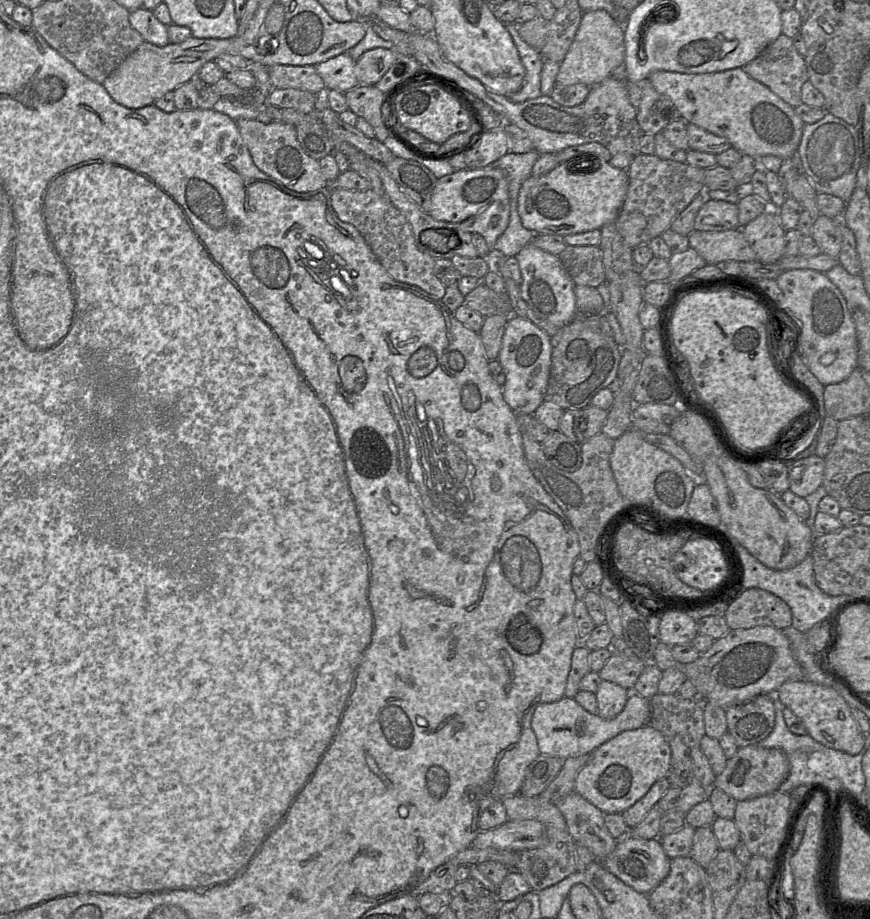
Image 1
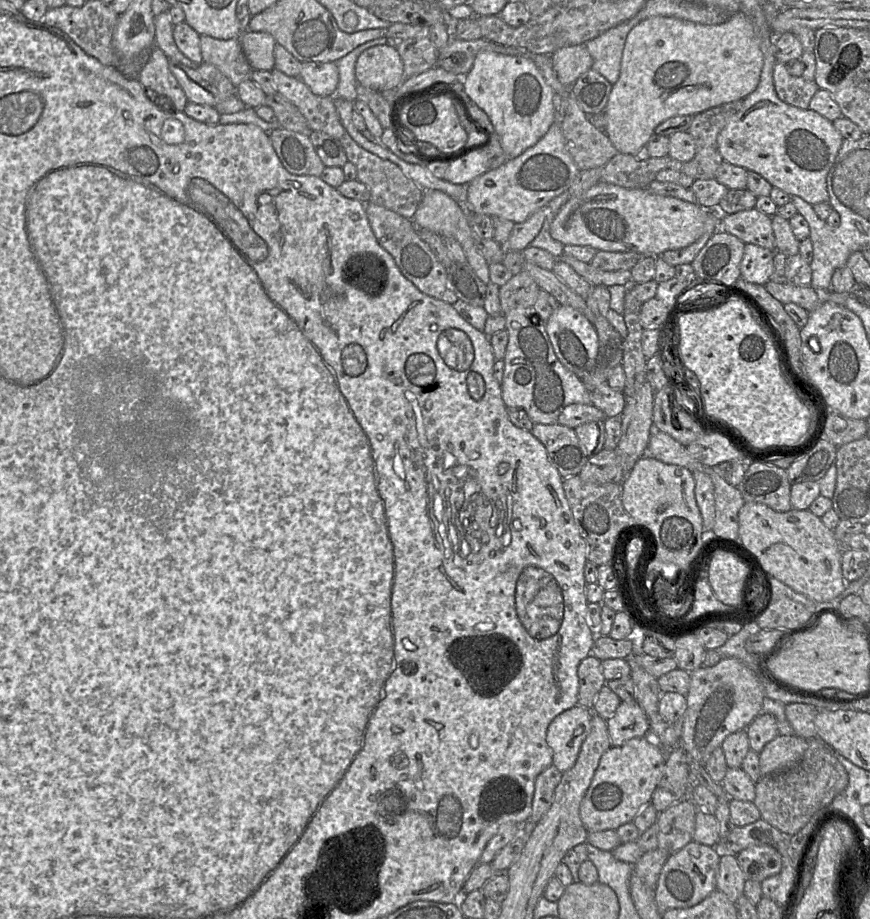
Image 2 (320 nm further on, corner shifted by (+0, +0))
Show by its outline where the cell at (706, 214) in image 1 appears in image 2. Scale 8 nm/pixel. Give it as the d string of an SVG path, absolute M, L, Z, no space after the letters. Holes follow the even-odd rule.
M755 208L720 215L720 231L730 233L745 244L776 251L771 217Z

